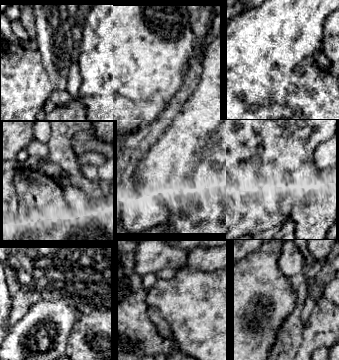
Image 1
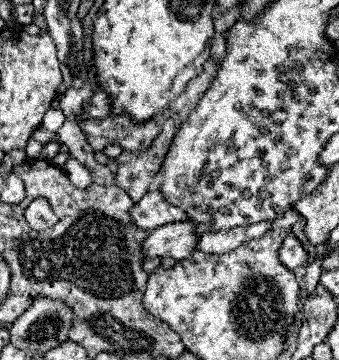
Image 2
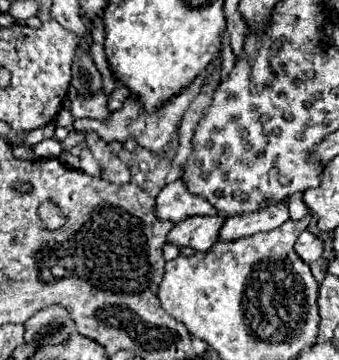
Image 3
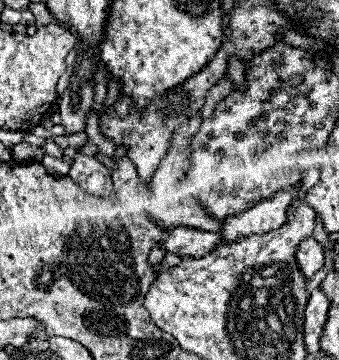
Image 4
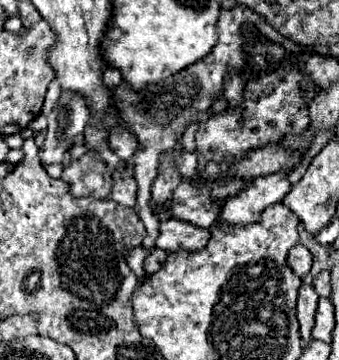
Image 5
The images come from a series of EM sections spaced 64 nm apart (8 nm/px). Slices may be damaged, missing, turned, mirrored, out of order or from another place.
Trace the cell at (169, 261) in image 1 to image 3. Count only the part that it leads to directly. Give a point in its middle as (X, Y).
(200, 232)

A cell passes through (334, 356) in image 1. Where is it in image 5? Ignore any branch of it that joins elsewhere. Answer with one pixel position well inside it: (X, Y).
(325, 322)

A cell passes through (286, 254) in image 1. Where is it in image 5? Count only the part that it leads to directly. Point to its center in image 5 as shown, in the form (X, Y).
(300, 259)

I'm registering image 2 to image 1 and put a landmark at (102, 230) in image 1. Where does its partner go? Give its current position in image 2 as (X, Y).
(104, 224)

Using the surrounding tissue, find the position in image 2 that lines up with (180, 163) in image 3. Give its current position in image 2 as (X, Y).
(167, 168)

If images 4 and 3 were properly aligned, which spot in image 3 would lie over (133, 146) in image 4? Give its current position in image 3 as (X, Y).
(147, 134)

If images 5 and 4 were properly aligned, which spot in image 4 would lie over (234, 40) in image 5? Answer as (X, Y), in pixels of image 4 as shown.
(243, 39)

